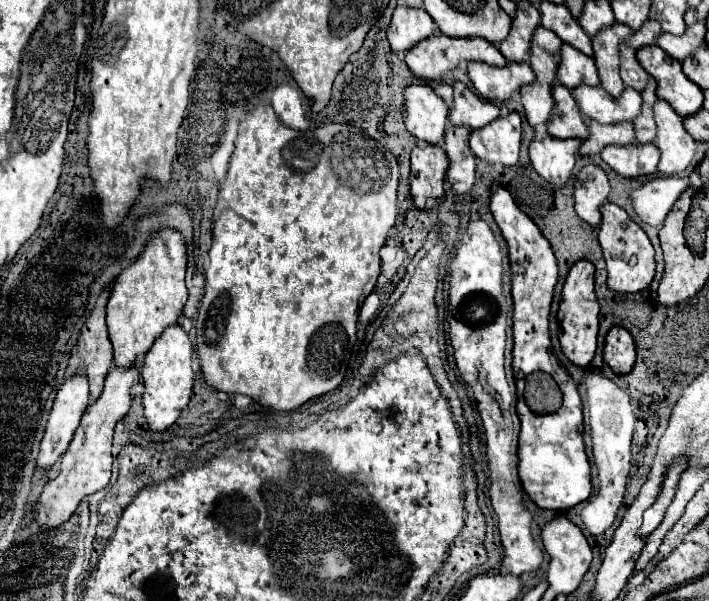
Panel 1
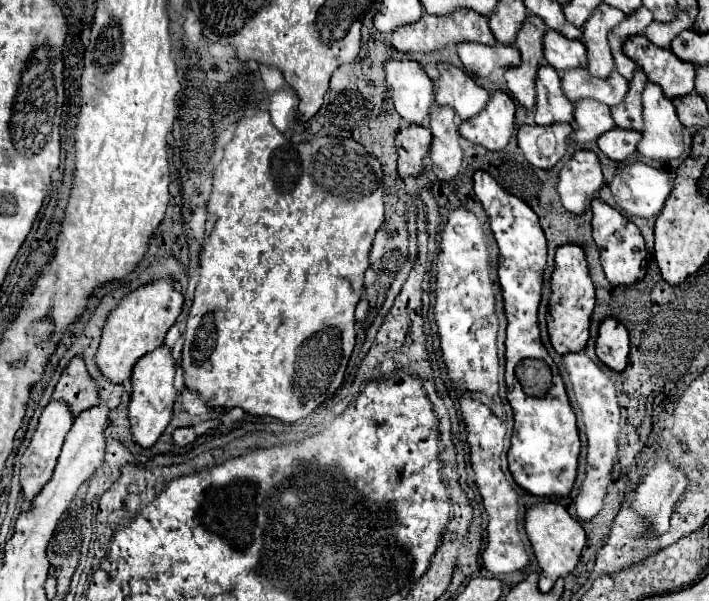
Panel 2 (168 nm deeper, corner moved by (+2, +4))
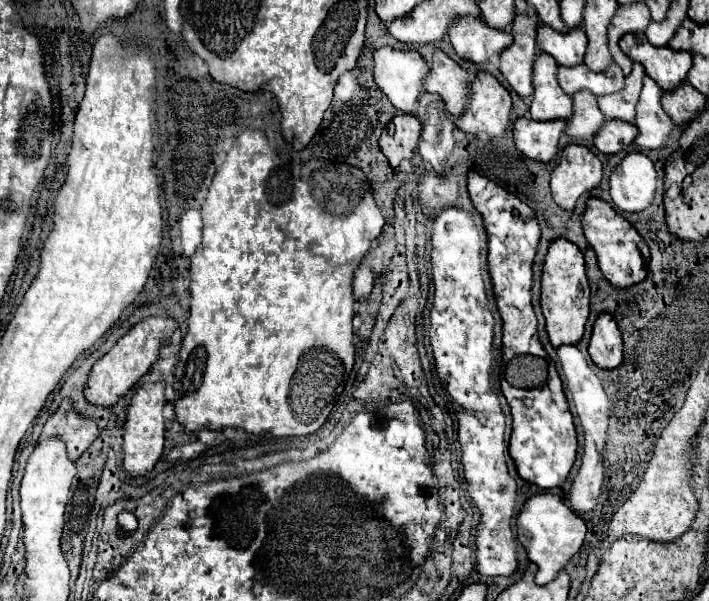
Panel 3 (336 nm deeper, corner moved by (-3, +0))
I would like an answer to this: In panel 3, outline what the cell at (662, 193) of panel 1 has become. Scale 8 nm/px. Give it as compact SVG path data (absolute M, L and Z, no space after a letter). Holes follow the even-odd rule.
M629 152L609 176L611 198L625 212L645 210L655 196L657 172L643 152Z

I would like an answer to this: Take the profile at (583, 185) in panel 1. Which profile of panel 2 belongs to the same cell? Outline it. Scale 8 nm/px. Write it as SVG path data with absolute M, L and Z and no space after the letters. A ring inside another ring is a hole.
M576 152L558 174L558 194L566 210L586 212L586 204L602 186L602 168L594 152Z

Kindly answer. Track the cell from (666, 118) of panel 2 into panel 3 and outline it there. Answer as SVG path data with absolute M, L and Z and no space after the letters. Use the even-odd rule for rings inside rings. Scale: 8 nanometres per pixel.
M645 76L643 90L637 104L637 116L635 116L637 118L635 126L639 128L635 144L641 150L661 148L675 128L673 120L661 108L661 96L663 90L649 76Z

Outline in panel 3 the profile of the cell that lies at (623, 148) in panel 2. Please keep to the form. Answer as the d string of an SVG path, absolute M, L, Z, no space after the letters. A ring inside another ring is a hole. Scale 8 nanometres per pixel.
M605 120L603 128L595 134L595 148L601 154L617 154L625 150L637 136L635 124L623 124L621 120Z

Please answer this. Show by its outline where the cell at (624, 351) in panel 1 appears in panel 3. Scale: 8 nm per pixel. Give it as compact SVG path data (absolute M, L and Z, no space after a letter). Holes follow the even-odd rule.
M601 312L593 324L591 342L587 348L591 360L599 368L617 368L623 362L623 340L611 314Z

